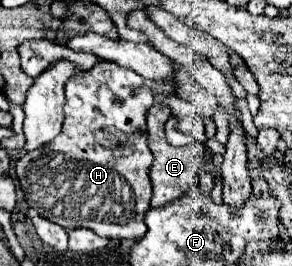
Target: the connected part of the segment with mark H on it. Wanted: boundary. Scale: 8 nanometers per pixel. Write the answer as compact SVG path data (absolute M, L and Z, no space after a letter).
M104 61L90 71L72 77L66 83L66 121L62 133L40 149L26 153L16 163L16 175L28 205L44 219L58 223L68 231L86 227L108 239L134 239L144 235L147 229L144 215L150 209L152 199L148 169L154 159L146 145L146 111L156 103L156 93L172 93L172 87L168 83L148 81L132 69Z

